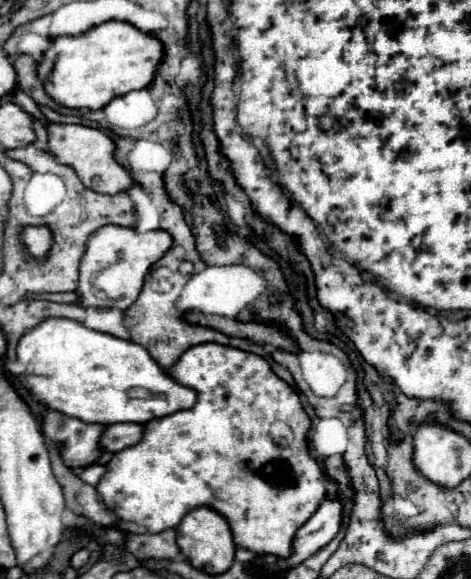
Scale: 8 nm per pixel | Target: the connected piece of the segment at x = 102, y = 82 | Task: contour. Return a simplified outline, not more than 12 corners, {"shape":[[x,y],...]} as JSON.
{"shape":[[130,22],[60,36],[38,76],[66,108],[144,90],[162,40]]}

